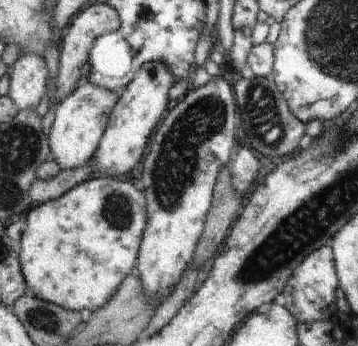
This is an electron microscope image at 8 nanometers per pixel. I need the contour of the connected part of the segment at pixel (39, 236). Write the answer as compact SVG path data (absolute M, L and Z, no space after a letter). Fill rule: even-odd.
M95 174L62 197L32 206L26 213L28 220L18 255L25 285L36 298L62 308L100 311L118 292L124 278L136 273L134 265L146 227L145 208L144 196L133 186L129 176L116 178Z

